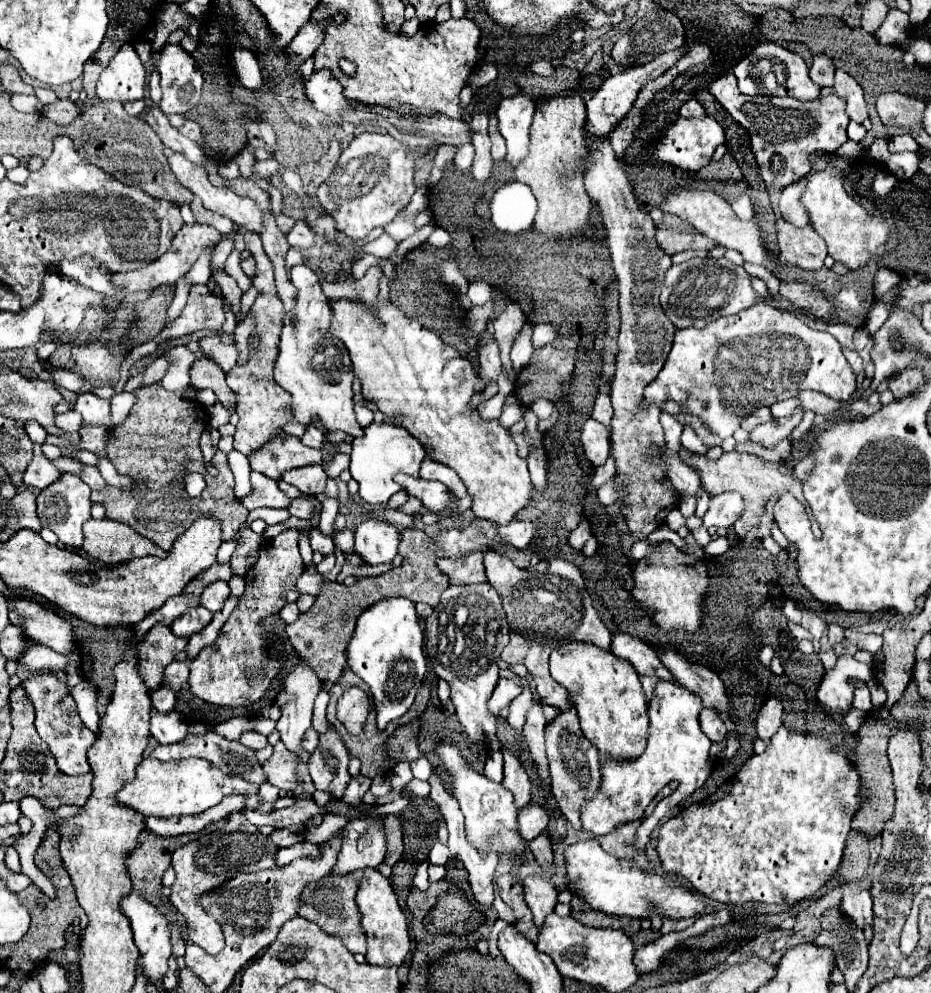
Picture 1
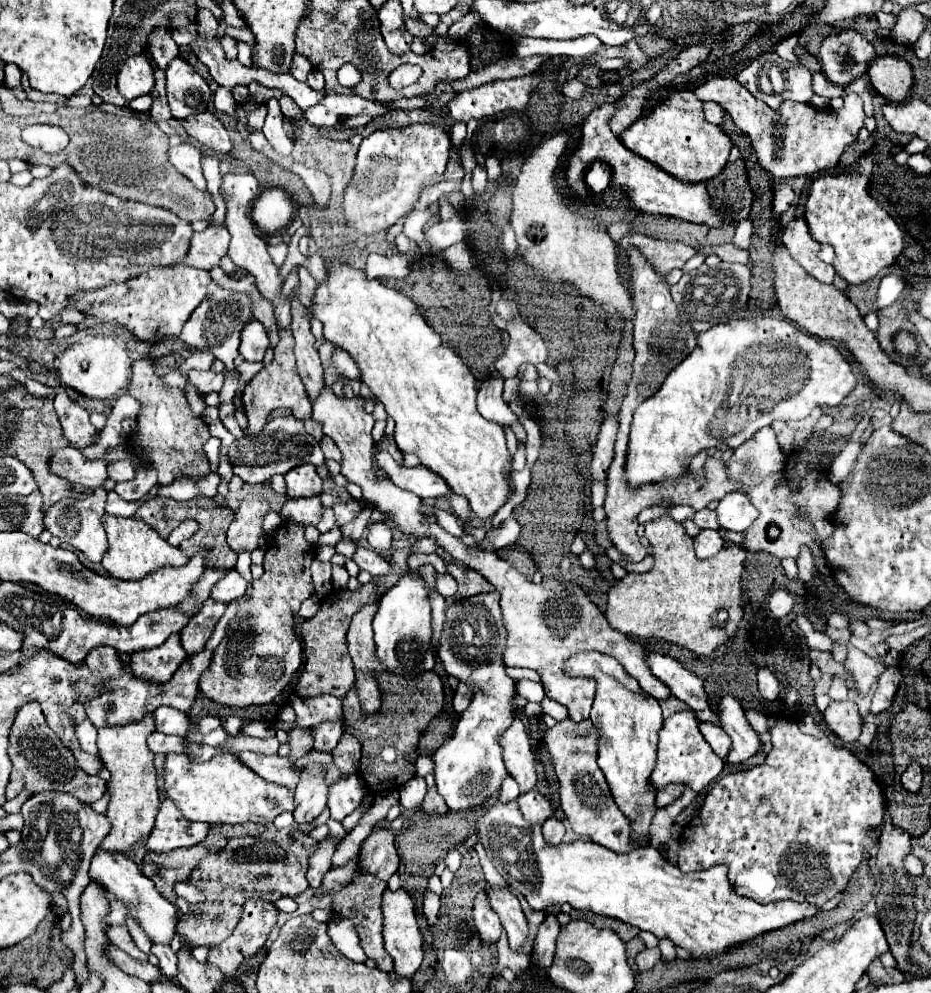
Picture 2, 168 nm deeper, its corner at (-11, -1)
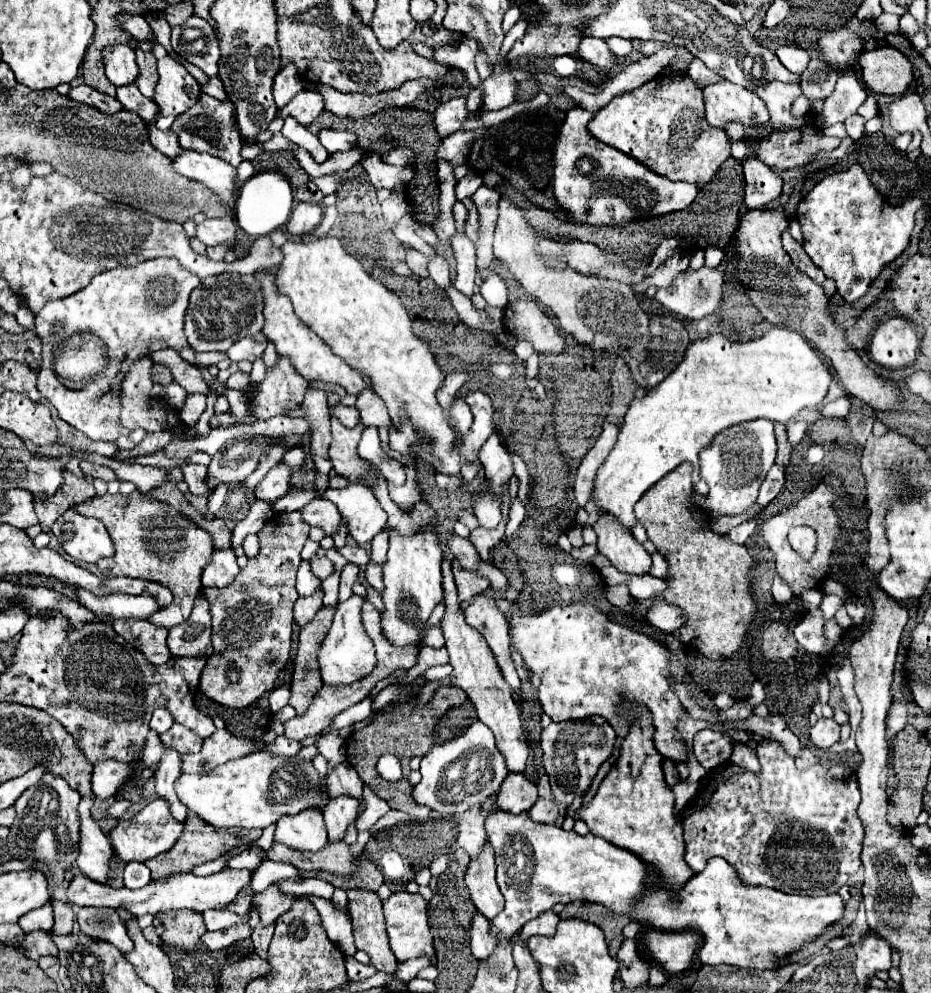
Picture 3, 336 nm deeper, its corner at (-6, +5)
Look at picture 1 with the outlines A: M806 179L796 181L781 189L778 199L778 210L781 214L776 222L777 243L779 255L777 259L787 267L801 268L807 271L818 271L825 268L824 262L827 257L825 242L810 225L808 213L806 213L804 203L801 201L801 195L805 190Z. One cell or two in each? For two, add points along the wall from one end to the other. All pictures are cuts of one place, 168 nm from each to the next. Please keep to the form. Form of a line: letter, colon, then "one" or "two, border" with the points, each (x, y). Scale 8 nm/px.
A: two, border (780, 218), (786, 219), (795, 225), (810, 227)

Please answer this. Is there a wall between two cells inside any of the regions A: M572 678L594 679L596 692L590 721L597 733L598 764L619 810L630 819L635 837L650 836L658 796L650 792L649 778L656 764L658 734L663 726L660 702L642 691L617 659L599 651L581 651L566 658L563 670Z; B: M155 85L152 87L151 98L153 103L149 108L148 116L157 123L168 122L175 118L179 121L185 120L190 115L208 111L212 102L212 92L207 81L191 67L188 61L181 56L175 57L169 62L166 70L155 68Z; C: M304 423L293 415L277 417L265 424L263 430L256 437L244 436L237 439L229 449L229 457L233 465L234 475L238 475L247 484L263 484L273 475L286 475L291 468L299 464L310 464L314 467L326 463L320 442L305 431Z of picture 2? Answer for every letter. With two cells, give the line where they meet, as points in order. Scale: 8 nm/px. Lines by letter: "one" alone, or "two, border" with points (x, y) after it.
A: one
B: two, border (165, 70), (165, 96), (170, 112), (174, 117)
C: one

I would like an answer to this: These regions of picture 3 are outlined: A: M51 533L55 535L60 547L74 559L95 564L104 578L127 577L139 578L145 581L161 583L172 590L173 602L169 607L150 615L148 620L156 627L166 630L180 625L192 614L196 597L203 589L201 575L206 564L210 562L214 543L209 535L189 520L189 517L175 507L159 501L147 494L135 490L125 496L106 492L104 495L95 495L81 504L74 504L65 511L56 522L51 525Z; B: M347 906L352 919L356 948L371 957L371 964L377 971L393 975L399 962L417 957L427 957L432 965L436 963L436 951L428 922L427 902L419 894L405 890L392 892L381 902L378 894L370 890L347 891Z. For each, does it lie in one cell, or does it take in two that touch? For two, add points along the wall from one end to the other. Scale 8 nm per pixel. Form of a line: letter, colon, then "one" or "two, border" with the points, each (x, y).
A: two, border (69, 508), (97, 518), (112, 541), (114, 554), (100, 558), (94, 563)
B: two, border (382, 902), (384, 928), (388, 937), (389, 948), (399, 961)

